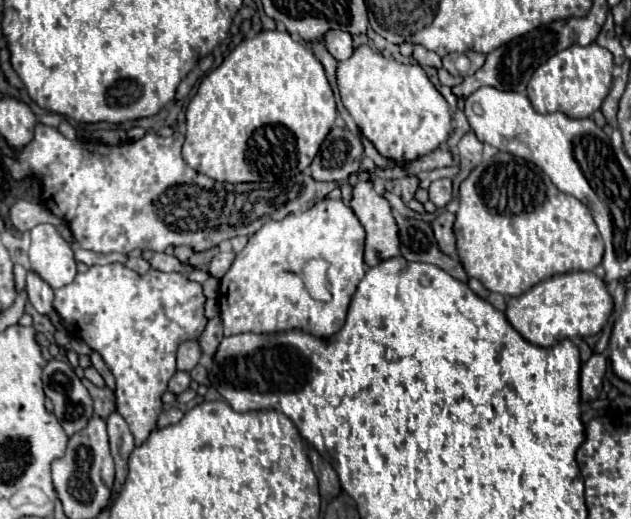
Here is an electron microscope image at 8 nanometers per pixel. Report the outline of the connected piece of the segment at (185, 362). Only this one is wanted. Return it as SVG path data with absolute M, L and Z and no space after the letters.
M190 340L190 342L184 342L180 348L178 348L178 370L186 370L190 372L198 360L200 360L200 344L196 340Z

